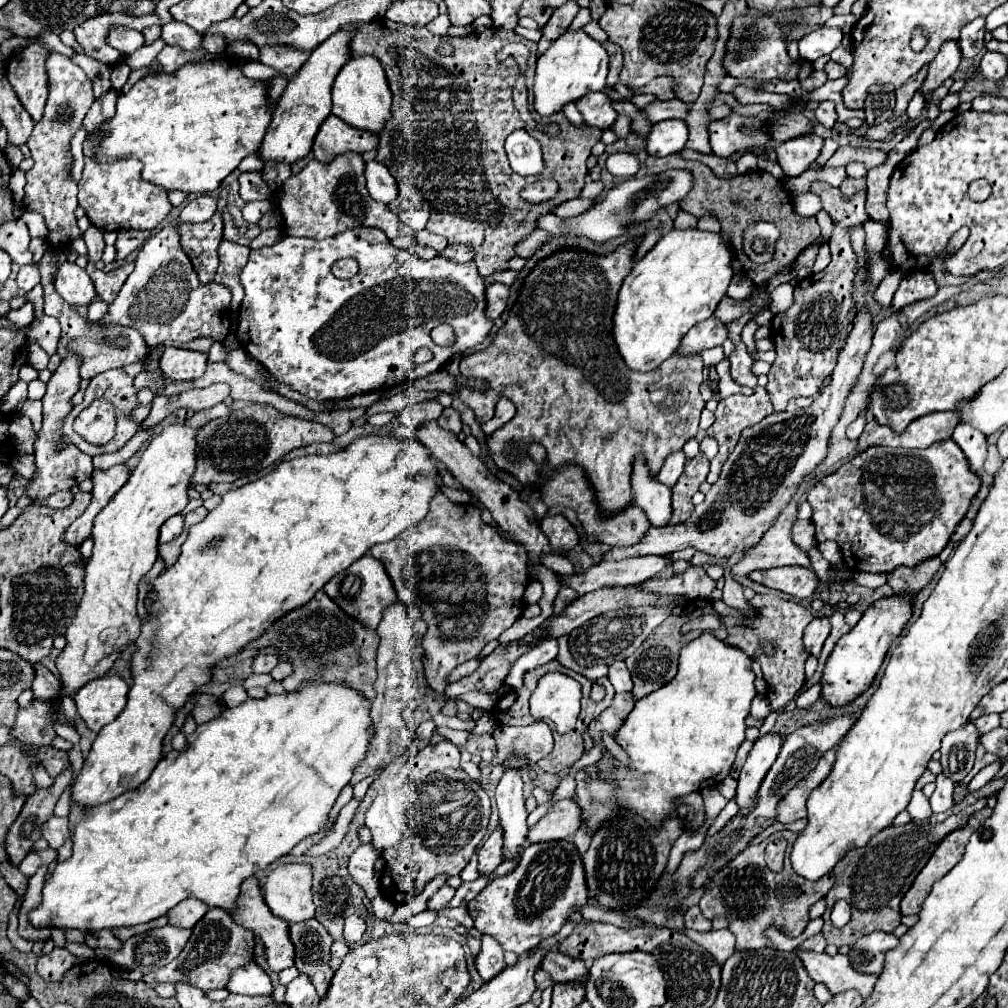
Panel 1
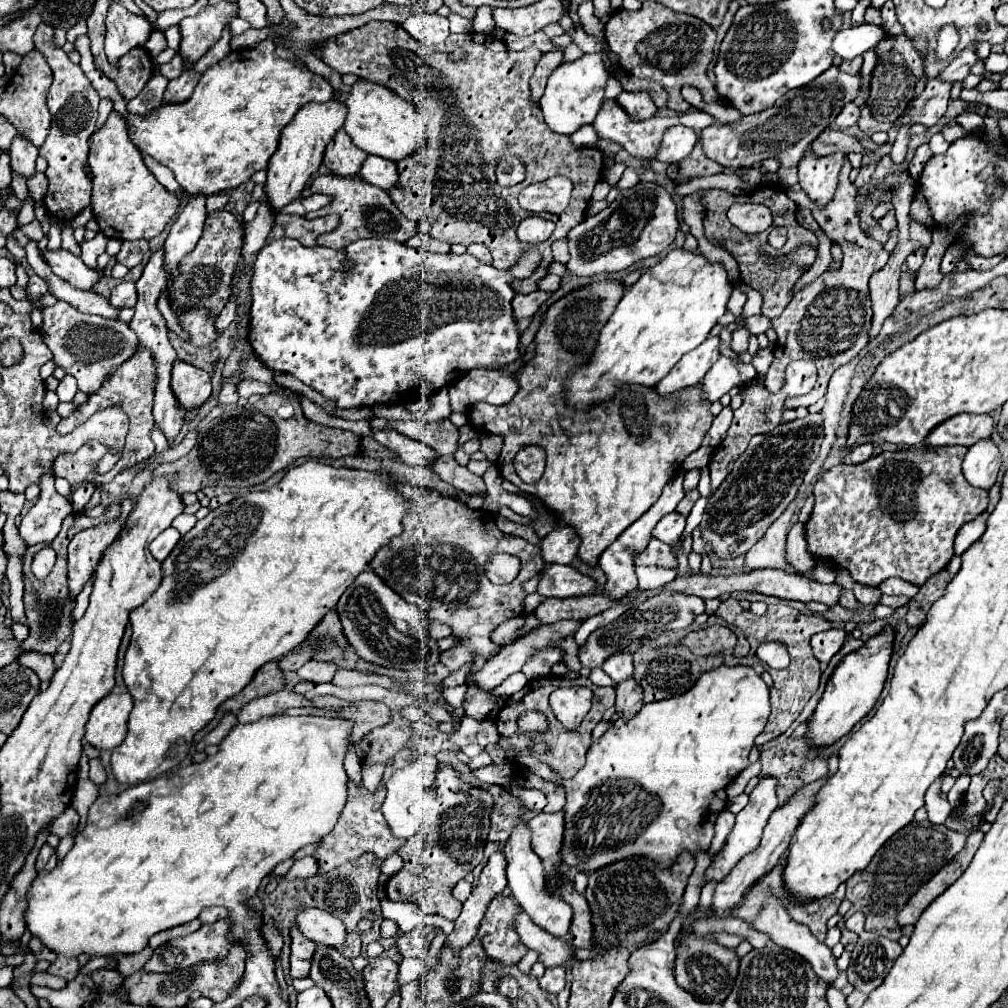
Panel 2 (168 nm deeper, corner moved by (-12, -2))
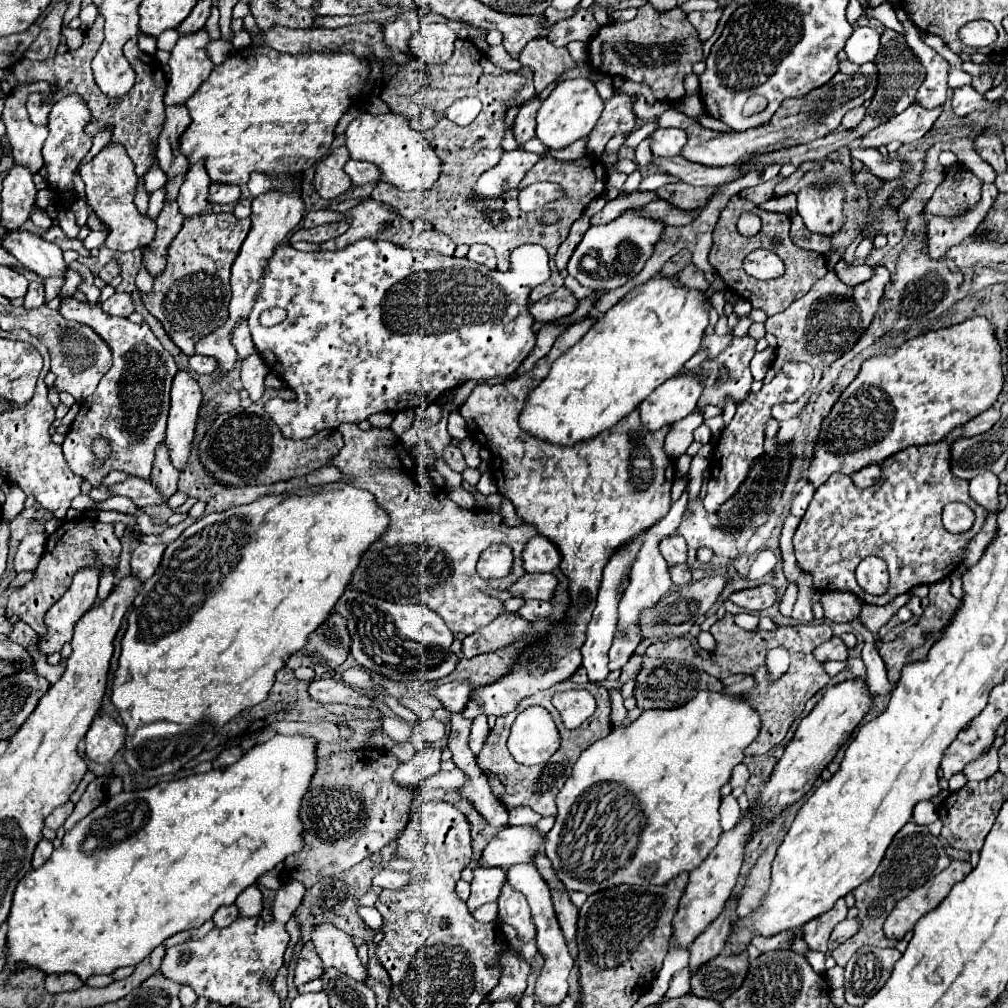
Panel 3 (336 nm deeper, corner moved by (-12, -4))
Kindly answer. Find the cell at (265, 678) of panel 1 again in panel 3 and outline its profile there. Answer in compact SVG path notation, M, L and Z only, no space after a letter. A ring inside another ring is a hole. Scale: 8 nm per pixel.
M383 716L380 721L384 731L397 743L406 742L412 734L411 726L398 717L389 718Z

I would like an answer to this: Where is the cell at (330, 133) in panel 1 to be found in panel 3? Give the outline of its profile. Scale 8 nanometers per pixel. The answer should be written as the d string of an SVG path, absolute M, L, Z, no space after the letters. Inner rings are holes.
M342 145L342 147L334 149L326 159L322 159L316 165L314 187L316 187L316 193L322 199L332 201L352 187L348 175L344 173L344 165L346 165L348 159L350 159L348 149Z

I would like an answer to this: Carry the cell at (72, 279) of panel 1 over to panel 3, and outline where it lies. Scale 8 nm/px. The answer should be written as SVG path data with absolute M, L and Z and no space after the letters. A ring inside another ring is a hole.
M14 229L4 237L2 247L44 279L66 275L62 249L36 233Z

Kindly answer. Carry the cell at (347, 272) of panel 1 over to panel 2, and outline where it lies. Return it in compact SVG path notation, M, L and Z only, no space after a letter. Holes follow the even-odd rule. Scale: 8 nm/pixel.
M318 175L312 179L310 183L310 191L314 193L328 193L332 197L330 205L306 213L306 219L316 219L316 217L324 217L324 215L340 215L340 223L334 231L320 235L318 237L318 245L324 247L332 247L332 249L346 249L346 245L358 241L358 239L366 239L366 237L384 237L384 239L394 239L398 243L406 243L410 241L418 227L414 221L406 219L400 209L392 203L390 195L374 185L368 185L364 179L360 177L336 177L336 175Z

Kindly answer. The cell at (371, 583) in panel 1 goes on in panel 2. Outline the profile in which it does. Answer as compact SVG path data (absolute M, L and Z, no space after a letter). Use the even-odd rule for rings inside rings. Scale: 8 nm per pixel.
M366 569L356 577L340 597L336 609L340 613L344 635L358 657L402 671L428 669L438 663L440 649L428 635L428 623L424 621L426 615L416 605L406 603L394 589L384 585L372 569Z

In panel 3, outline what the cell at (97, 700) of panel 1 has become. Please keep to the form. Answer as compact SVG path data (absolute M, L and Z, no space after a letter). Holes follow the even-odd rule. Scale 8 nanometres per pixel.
M108 715L98 717L84 735L86 759L108 765L112 757L118 753L118 749L124 745L124 737L126 729L118 725L112 717Z

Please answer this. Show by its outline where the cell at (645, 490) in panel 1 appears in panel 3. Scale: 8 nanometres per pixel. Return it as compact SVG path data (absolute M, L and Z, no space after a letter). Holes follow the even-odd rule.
M680 535L666 537L664 543L660 543L660 551L662 551L668 567L674 567L678 563L686 563L686 543Z

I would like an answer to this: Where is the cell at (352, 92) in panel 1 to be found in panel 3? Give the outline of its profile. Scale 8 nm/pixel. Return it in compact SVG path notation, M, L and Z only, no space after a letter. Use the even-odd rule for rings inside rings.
M364 113L346 129L346 147L350 159L370 161L380 169L380 183L390 183L400 191L428 191L442 173L442 161L432 151L422 133L408 125L402 115L370 115Z

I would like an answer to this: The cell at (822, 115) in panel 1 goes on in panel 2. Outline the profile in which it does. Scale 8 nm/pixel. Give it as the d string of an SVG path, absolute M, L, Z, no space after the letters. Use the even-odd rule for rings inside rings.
M848 103L848 105L844 105L844 109L838 113L838 117L836 117L834 123L836 123L838 129L848 129L848 127L856 125L858 115L860 115L860 107L854 105L854 103Z

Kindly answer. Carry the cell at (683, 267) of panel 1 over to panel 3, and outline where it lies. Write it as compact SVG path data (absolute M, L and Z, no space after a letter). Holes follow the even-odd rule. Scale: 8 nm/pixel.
M654 277L648 283L632 289L622 301L606 311L604 317L598 319L574 347L570 347L552 363L548 377L542 379L538 387L534 387L534 391L530 391L530 395L526 397L526 405L518 417L520 427L540 441L566 447L588 441L602 431L612 429L638 405L640 421L648 431L658 431L684 419L696 409L702 383L698 371L692 371L688 375L676 373L698 351L704 329L708 327L710 307L712 305L702 291L676 287L668 277Z

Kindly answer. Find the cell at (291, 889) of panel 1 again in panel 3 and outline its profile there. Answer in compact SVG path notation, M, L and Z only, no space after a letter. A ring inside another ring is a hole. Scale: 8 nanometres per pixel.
M324 923L324 925L314 927L312 943L314 943L324 967L334 967L340 973L344 973L360 983L366 983L368 973L356 955L356 947L354 947L350 935L346 935L338 927L332 927L330 923Z

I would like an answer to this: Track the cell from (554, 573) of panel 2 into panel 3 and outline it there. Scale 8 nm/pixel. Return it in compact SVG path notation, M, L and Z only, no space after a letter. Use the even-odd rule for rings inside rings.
M524 573L508 591L520 599L550 601L556 587L556 577L550 573Z

